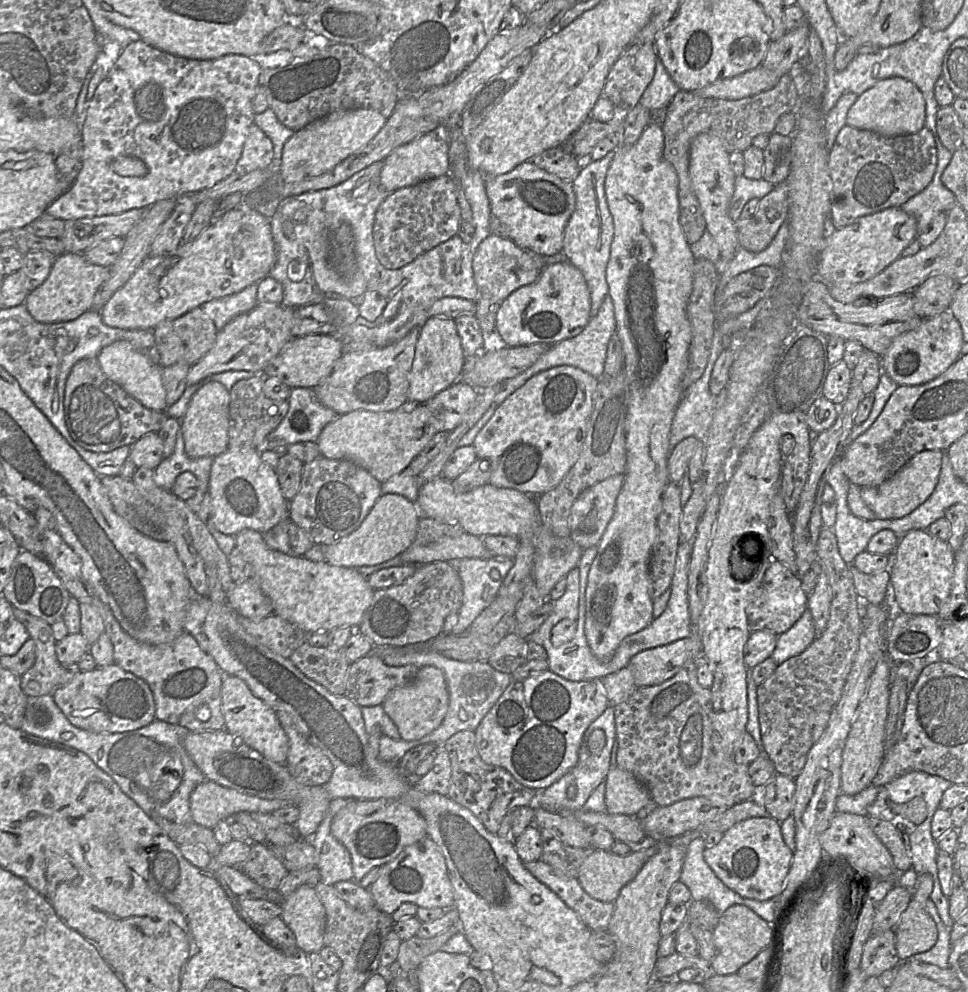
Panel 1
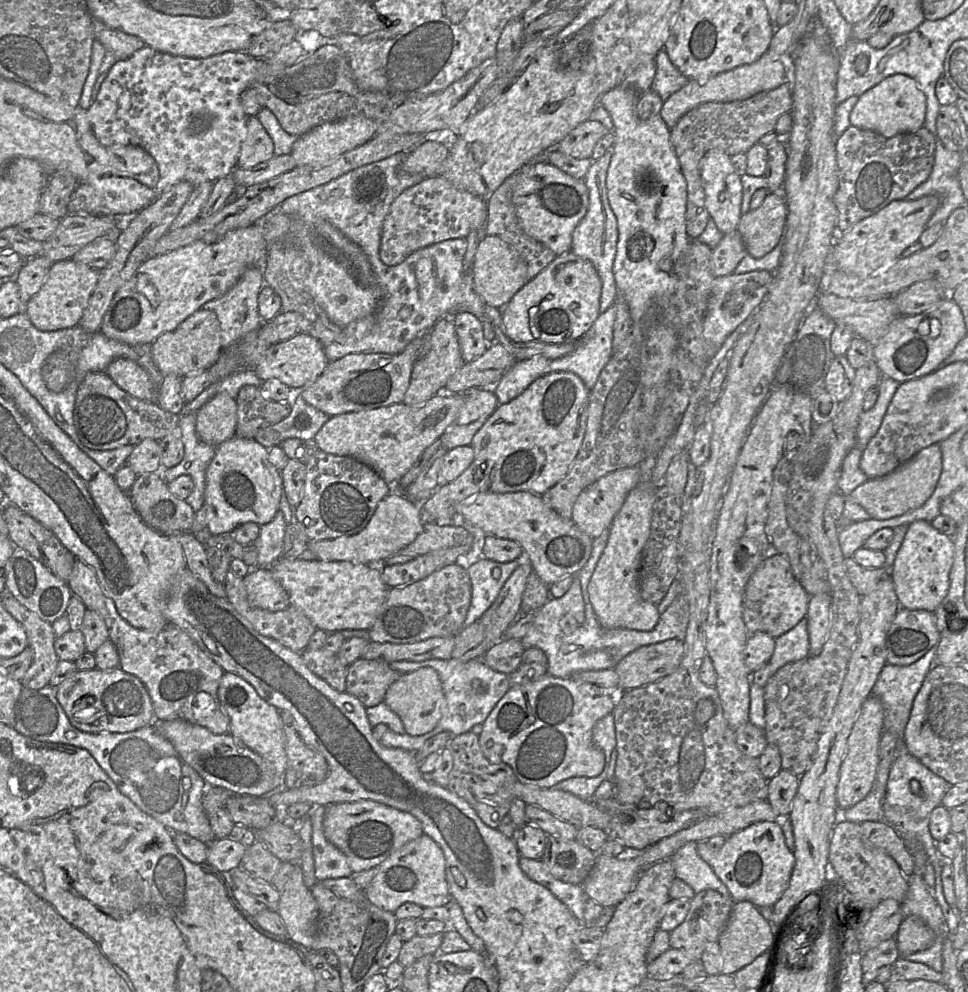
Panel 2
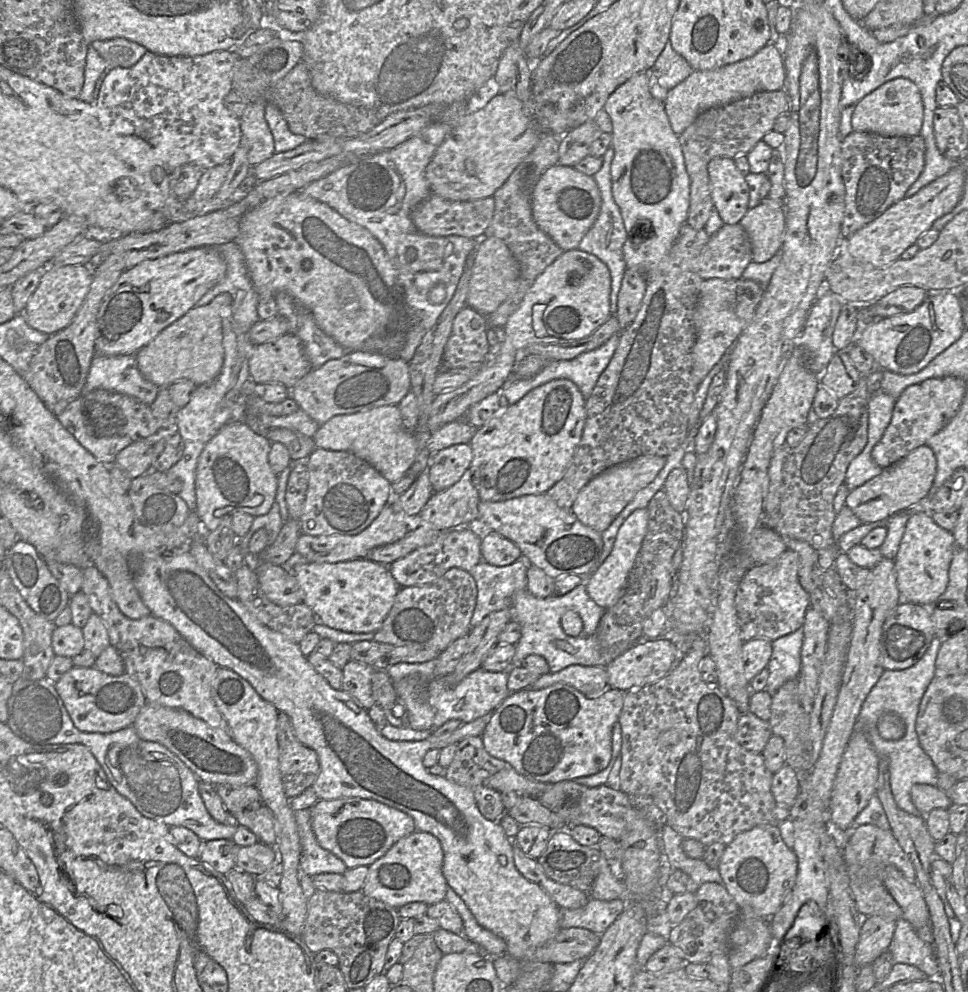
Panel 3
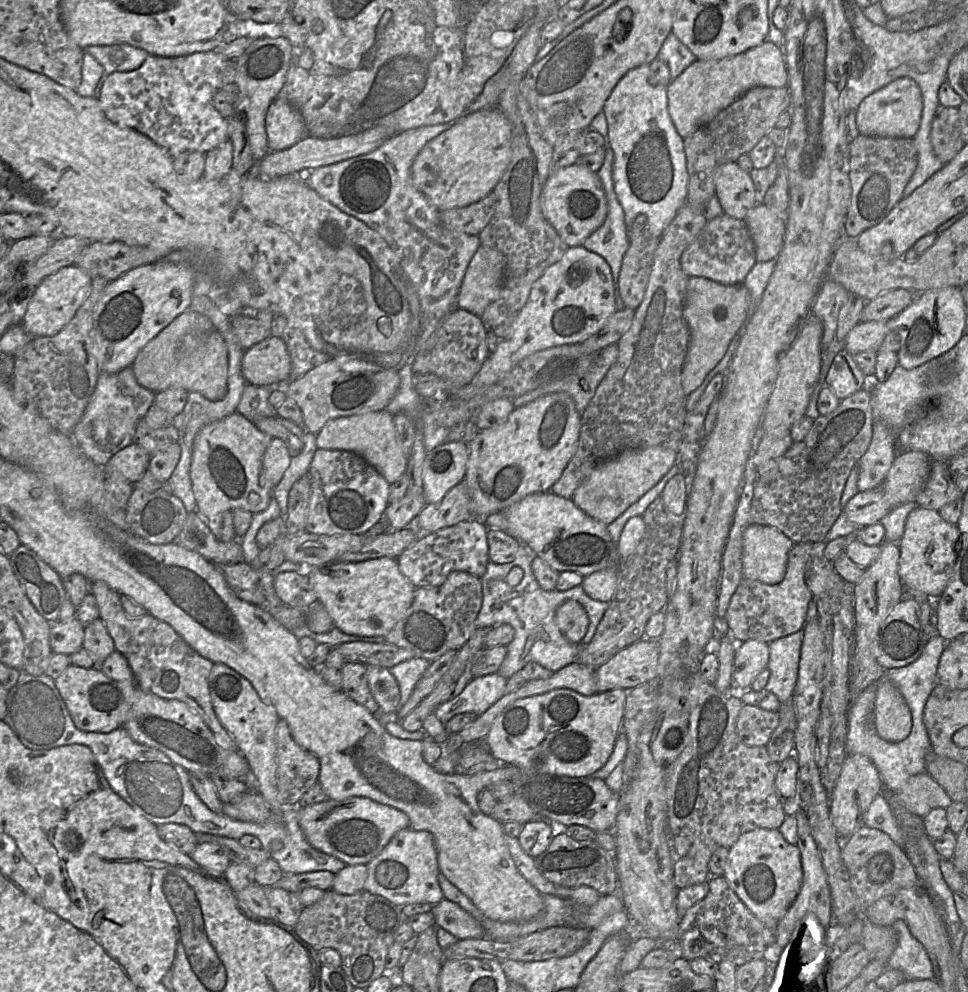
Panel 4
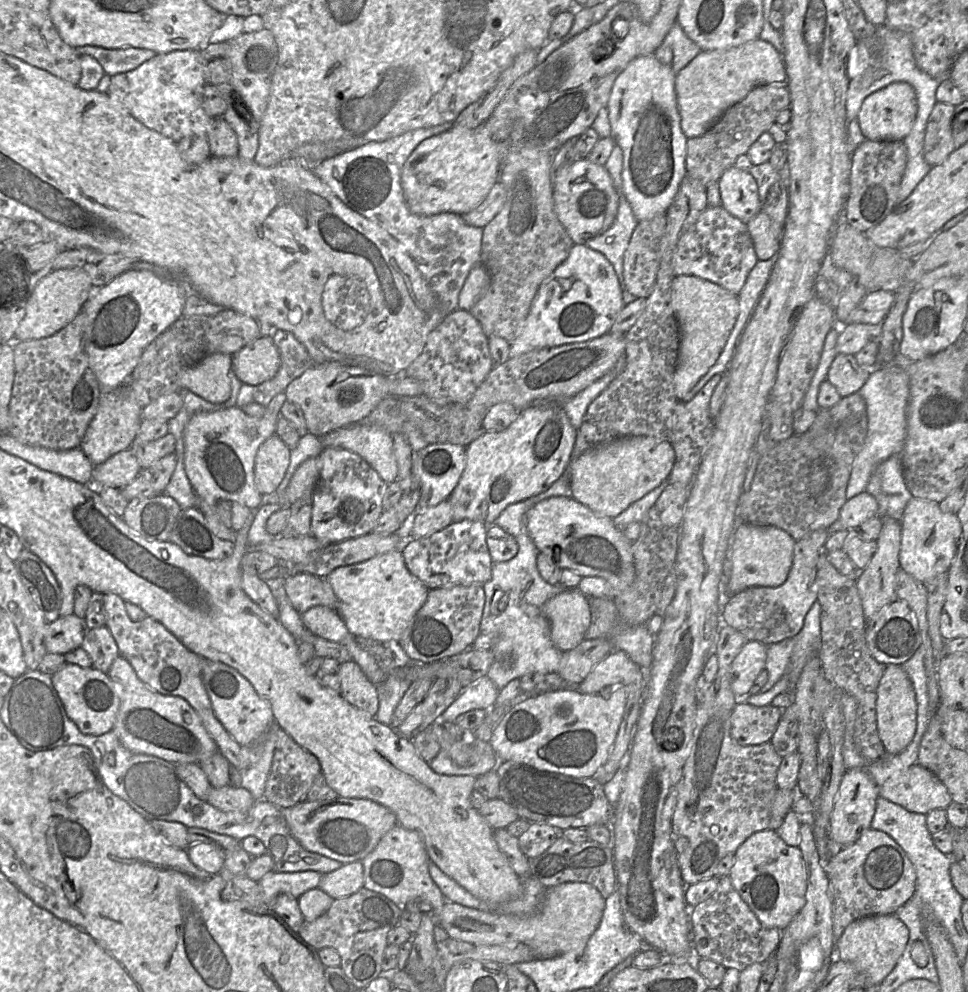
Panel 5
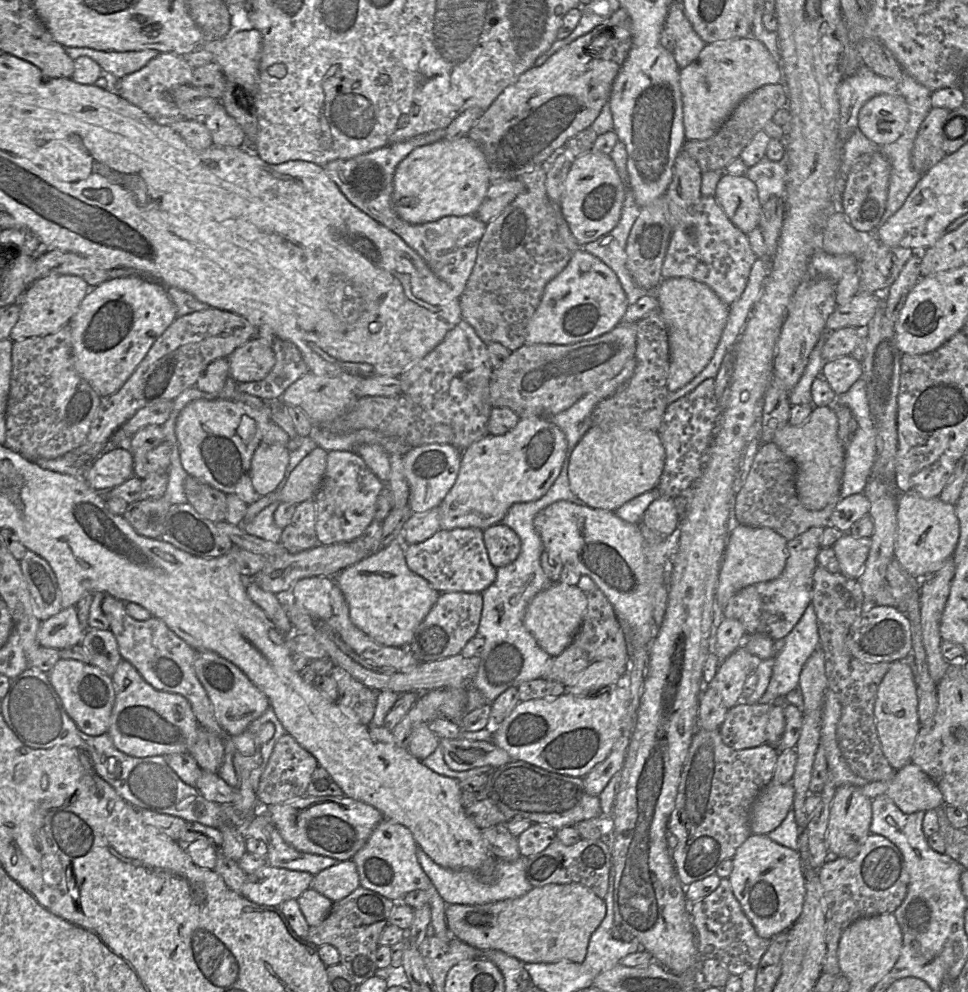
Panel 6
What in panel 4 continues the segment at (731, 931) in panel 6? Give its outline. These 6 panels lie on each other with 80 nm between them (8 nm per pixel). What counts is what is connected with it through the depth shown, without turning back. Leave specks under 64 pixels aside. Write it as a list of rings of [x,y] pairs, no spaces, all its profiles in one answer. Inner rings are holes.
[[[725,876],[709,879],[706,897],[681,915],[678,927],[677,954],[691,961],[697,958],[720,963],[731,961],[736,967],[752,960],[763,959],[765,950],[776,941],[778,921],[759,920],[745,906]]]

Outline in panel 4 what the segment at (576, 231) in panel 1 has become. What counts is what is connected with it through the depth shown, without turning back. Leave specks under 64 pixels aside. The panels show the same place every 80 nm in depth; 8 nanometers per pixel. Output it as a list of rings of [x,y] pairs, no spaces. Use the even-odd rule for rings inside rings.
[[[607,144],[604,148],[606,152],[605,159],[601,168],[597,171],[597,175],[599,176],[604,187],[605,196],[607,200],[607,215],[603,224],[598,229],[596,229],[590,236],[587,237],[582,245],[587,250],[600,255],[609,264],[613,276],[616,308],[617,310],[621,310],[625,306],[620,297],[618,279],[622,267],[623,258],[629,247],[629,237],[628,237],[627,227],[625,224],[624,211],[614,190],[613,177],[612,177],[614,151]]]

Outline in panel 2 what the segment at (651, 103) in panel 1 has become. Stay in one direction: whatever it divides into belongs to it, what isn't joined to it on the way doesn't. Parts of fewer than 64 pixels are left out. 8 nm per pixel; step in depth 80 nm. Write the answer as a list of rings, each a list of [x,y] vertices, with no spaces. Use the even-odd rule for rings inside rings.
[[[665,49],[657,53],[655,62],[656,72],[650,89],[665,101],[670,95],[683,88],[689,78],[672,63]]]

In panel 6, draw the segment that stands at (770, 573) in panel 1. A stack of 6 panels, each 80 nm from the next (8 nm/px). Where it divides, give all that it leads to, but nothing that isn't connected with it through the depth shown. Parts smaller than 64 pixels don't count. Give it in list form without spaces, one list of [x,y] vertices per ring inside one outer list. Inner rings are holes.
[[[811,527],[787,541],[787,560],[781,575],[774,580],[749,585],[727,603],[722,618],[740,621],[746,634],[764,634],[774,641],[782,640],[798,623],[813,596],[813,575],[824,527]]]

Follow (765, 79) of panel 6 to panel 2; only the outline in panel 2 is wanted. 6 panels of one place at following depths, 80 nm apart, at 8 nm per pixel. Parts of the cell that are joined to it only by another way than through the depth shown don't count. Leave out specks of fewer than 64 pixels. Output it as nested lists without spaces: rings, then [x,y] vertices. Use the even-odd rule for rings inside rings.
[[[767,51],[757,61],[750,64],[741,65],[729,71],[719,73],[718,75],[711,77],[707,81],[697,81],[692,79],[689,80],[688,83],[683,88],[670,95],[664,101],[659,114],[665,121],[668,128],[672,129],[687,112],[689,112],[690,110],[692,110],[701,103],[733,102],[736,100],[745,100],[760,92],[776,89],[780,85],[782,85],[785,81],[786,81],[786,71],[781,56],[773,52]]]

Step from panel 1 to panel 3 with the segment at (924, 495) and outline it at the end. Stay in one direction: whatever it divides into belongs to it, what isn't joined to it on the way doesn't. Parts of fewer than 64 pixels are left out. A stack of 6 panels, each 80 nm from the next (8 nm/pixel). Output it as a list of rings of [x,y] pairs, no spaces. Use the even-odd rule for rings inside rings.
[[[922,445],[893,465],[884,468],[881,474],[850,491],[845,504],[862,523],[872,523],[890,518],[919,503],[929,493],[937,472],[937,461],[933,450]]]

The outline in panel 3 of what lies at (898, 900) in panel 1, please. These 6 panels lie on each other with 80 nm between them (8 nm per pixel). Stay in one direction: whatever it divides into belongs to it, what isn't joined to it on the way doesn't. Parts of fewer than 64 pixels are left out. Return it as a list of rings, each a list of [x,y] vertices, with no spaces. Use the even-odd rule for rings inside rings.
[[[870,916],[862,926],[854,955],[855,965],[861,968],[872,964],[888,951],[896,921],[880,916]]]

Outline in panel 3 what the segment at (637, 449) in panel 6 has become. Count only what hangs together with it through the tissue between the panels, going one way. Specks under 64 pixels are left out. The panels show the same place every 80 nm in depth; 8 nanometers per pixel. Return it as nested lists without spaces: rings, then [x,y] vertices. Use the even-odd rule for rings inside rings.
[[[639,456],[630,461],[610,467],[590,480],[578,493],[571,511],[584,525],[602,533],[636,493],[651,483],[666,462],[664,456]]]

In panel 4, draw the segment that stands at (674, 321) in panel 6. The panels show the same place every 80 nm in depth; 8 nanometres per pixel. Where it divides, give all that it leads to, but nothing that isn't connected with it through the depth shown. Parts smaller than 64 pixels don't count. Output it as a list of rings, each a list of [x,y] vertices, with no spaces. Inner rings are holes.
[[[689,277],[683,316],[690,330],[690,342],[681,371],[681,385],[686,395],[698,388],[722,359],[731,340],[744,325],[749,307],[750,295],[743,283],[724,285],[704,277]]]

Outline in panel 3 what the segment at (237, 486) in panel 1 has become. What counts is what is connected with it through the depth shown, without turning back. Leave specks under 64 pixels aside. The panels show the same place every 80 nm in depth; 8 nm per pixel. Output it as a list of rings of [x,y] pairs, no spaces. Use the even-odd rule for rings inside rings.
[[[244,421],[224,425],[206,444],[196,469],[196,513],[206,529],[212,532],[221,517],[236,512],[253,517],[267,514],[276,502],[278,475],[268,462],[271,442],[256,434]]]

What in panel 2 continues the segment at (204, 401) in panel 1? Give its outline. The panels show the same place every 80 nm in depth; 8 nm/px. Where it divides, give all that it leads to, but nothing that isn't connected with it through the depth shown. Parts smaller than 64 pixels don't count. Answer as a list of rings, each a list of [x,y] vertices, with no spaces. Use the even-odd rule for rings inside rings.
[[[218,393],[196,412],[199,438],[217,447],[235,436],[237,403],[227,393]]]

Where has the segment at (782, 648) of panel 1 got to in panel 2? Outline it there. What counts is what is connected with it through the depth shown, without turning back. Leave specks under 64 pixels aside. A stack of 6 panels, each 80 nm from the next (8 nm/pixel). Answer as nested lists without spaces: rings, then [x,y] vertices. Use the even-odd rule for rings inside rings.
[[[804,617],[791,630],[775,638],[774,652],[768,662],[770,676],[787,663],[809,656],[809,635]]]

